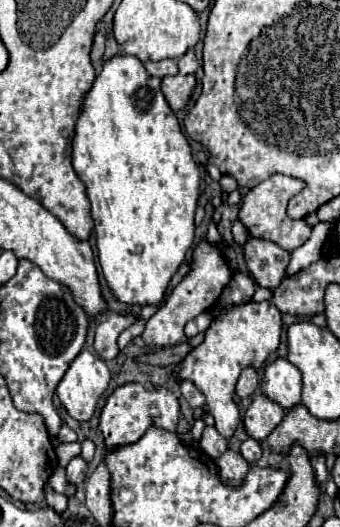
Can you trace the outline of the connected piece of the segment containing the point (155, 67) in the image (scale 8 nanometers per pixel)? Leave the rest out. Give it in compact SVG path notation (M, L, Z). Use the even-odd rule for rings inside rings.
M160 60L160 62L146 62L144 64L146 72L150 76L158 76L158 78L164 78L168 74L176 74L178 68L176 68L176 60Z

